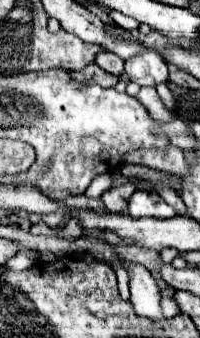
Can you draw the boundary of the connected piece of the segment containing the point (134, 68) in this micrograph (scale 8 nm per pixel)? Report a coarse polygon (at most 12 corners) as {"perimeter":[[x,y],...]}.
{"perimeter":[[153,49],[125,61],[137,85],[167,83],[167,63]]}

